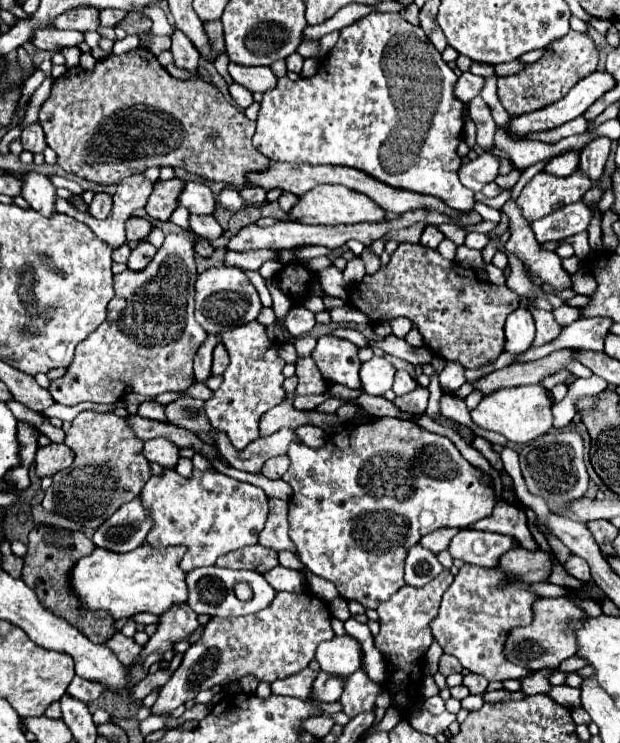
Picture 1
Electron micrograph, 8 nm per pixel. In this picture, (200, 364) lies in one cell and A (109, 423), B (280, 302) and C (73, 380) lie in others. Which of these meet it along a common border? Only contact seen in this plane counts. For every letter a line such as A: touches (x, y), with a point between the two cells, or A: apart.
A: apart
B: apart
C: touches (195, 353)

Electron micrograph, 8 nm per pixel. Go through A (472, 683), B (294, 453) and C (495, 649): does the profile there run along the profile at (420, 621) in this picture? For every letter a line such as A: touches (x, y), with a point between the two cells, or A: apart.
A: apart
B: touches (391, 597)
C: touches (438, 608)

